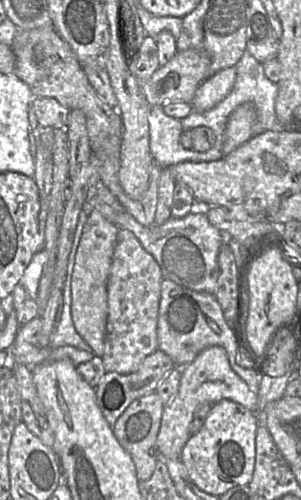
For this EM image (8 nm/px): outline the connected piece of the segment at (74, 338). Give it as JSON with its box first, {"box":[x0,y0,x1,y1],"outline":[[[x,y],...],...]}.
{"box":[49,203,94,354],"outline":[[[85,203],[82,211],[79,214],[73,244],[68,258],[65,283],[63,287],[63,309],[61,313],[61,318],[56,329],[49,338],[49,346],[61,347],[69,345],[94,354],[92,348],[84,341],[84,339],[76,331],[71,315],[72,272],[75,263],[76,251],[79,245],[79,241],[85,223],[87,221],[88,212],[89,208],[88,205],[86,205]]]}

